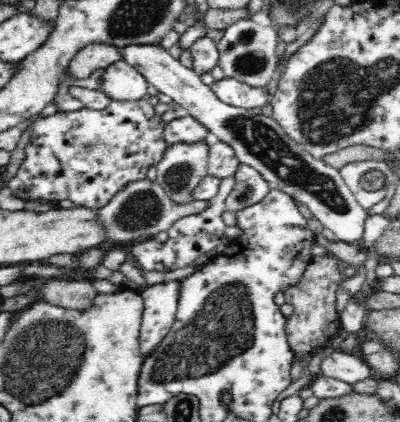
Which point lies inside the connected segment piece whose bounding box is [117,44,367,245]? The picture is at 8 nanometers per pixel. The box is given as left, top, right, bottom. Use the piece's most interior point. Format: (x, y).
(258, 140)

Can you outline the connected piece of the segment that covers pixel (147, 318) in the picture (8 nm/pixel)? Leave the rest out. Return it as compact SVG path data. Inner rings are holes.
M177 280L148 286L141 293L145 306L139 336L141 359L144 361L168 336L175 322L178 302Z

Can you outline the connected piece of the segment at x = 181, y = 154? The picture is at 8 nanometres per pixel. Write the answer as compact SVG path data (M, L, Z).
M210 140L167 146L157 162L155 181L178 203L191 203L190 193L206 177Z

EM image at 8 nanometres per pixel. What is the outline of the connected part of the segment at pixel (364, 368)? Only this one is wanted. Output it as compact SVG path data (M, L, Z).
M342 350L326 354L320 362L322 375L350 385L370 378L370 369L361 355L346 353Z

